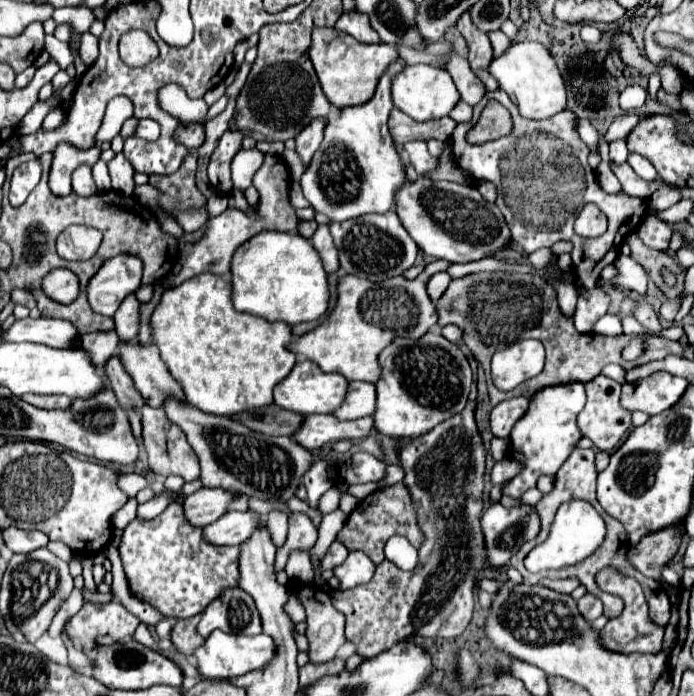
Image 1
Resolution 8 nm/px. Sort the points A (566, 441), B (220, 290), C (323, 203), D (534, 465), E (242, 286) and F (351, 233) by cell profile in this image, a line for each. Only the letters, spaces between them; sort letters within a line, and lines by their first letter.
A D
B
C
E
F

